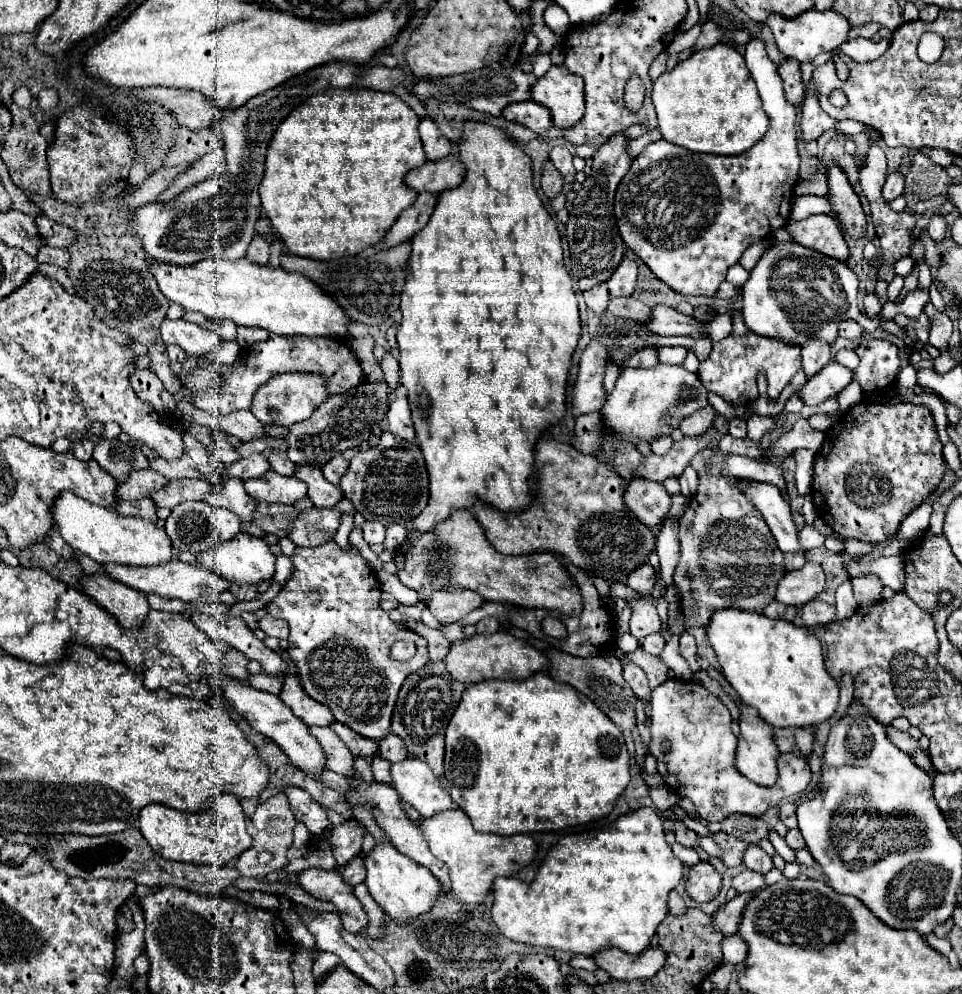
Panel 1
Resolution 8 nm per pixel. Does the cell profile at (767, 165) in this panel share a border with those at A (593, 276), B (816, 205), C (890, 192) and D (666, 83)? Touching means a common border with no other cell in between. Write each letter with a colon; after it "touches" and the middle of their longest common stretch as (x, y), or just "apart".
A: touches (612, 205)
B: touches (790, 207)
C: apart
D: touches (754, 143)

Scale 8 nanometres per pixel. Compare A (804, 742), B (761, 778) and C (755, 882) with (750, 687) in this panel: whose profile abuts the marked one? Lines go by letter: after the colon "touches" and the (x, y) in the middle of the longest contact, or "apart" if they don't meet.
A: touches (803, 727)
B: touches (758, 714)
C: apart

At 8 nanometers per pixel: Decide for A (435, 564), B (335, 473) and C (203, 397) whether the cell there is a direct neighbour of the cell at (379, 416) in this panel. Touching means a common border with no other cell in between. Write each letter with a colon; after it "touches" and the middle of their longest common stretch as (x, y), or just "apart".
A: apart
B: touches (331, 459)
C: touches (348, 389)

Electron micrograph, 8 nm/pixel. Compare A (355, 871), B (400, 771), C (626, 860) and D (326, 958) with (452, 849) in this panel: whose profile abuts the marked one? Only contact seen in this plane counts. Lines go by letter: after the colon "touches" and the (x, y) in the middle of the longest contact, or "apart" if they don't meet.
A: apart
B: touches (437, 811)
C: touches (498, 877)
D: apart

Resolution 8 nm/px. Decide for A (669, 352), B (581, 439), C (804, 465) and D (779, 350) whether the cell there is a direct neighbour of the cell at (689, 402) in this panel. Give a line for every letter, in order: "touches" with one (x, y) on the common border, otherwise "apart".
A: touches (670, 364)
B: touches (602, 433)
C: apart
D: touches (702, 383)

